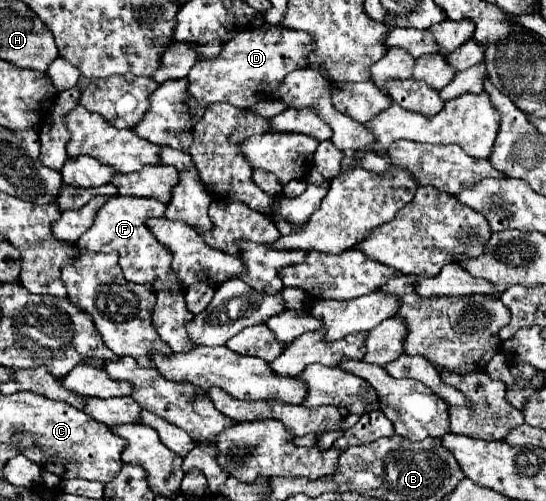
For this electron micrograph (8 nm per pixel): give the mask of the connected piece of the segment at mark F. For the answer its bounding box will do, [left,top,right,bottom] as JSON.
[76,197,184,291]

